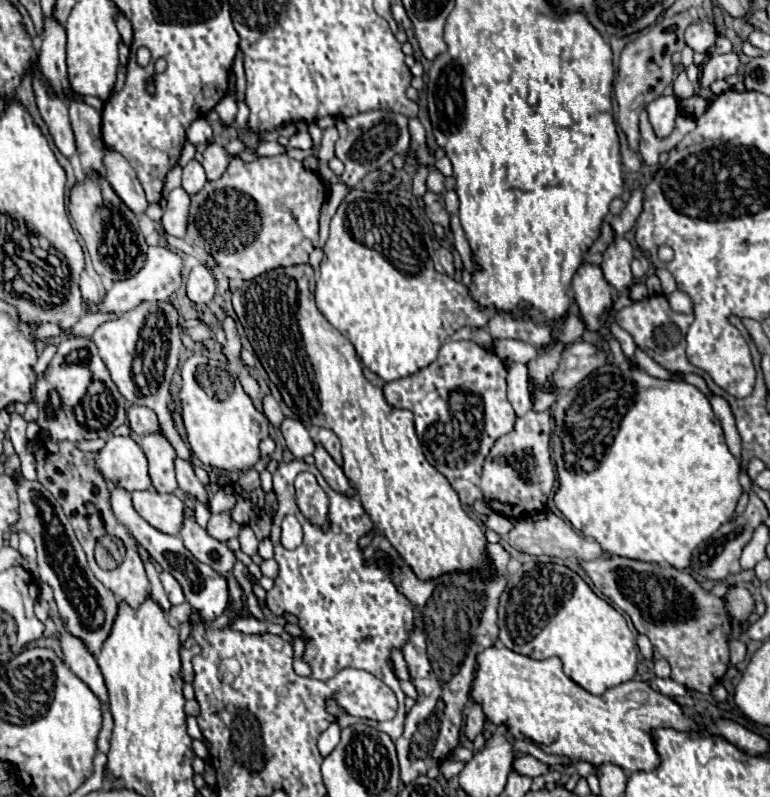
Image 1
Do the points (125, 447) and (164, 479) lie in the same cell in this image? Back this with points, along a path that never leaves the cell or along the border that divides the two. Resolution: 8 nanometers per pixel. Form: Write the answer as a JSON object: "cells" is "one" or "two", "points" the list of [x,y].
{"cells":"two","points":[[137,440],[139,445],[142,447],[142,450],[144,451],[144,454],[146,455],[146,458],[149,462],[149,475],[151,478],[152,488]]}

